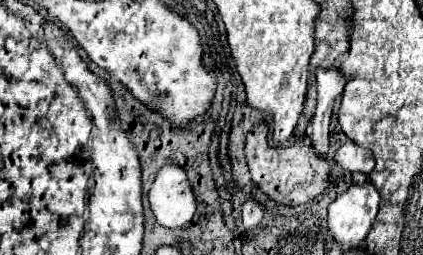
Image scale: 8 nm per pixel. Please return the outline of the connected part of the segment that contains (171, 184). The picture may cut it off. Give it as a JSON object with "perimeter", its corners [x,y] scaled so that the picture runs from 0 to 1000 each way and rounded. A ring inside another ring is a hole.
{"perimeter":[[[390,647],[352,741],[357,827],[376,882],[428,890],[461,843],[461,773],[423,647]]]}

